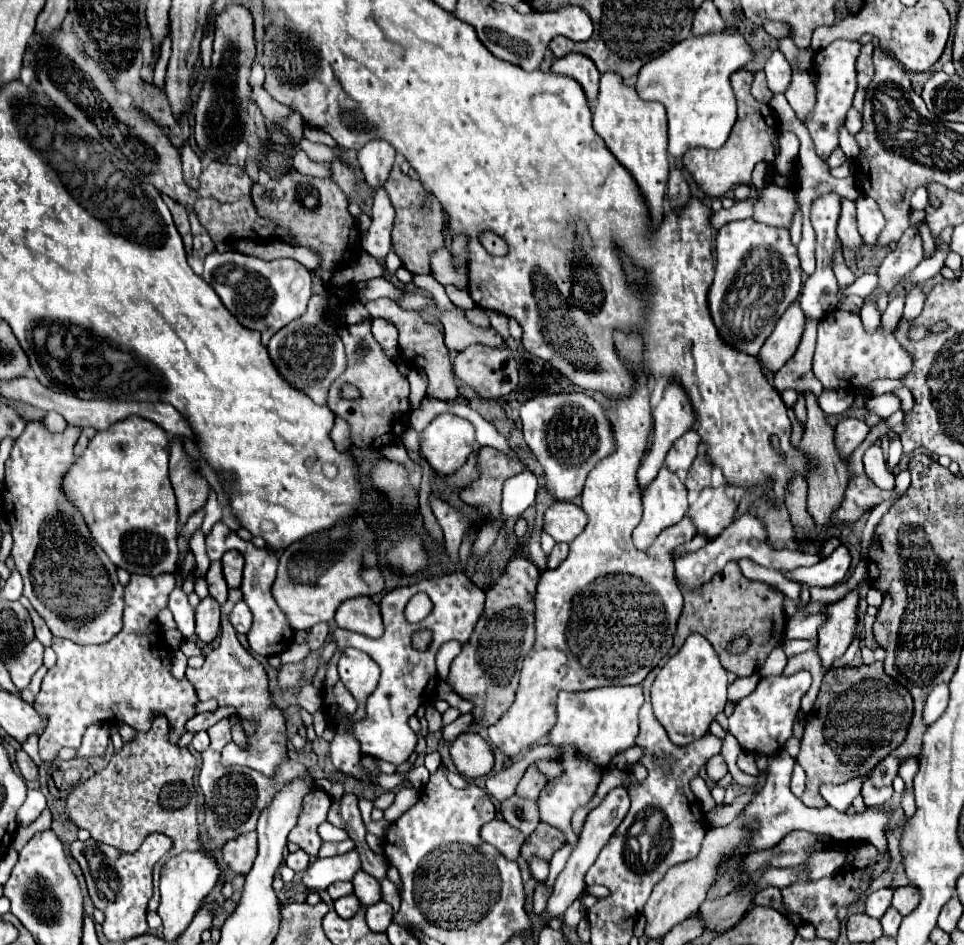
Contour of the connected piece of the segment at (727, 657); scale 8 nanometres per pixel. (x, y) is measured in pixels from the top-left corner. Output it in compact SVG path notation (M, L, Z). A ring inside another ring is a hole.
M738 562L726 564L726 568L718 576L714 576L714 580L710 580L710 584L702 588L702 592L690 592L688 600L690 600L688 620L692 626L686 626L686 604L684 604L684 612L678 618L678 632L674 636L674 646L670 648L670 656L674 656L682 648L684 640L690 634L702 634L714 646L720 664L728 672L734 672L736 676L752 676L764 666L768 654L784 642L784 630L786 630L784 594L766 582L748 580L742 574ZM768 608L770 608L770 626L768 626ZM734 636L746 636L750 640L750 650L738 656L728 654L726 644Z

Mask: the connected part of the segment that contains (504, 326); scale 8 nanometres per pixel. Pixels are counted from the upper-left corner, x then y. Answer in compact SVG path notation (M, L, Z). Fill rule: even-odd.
M488 312L488 318L492 322L492 328L496 328L504 338L508 338L508 318L504 314L498 314L498 312Z

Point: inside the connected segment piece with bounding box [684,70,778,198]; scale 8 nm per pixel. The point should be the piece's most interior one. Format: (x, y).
(750, 142)

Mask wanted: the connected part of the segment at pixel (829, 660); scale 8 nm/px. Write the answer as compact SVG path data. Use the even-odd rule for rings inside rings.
M854 590L854 592L848 592L846 598L842 598L840 602L834 602L834 604L830 604L830 608L826 608L828 622L824 626L820 626L820 630L818 630L820 642L816 646L824 672L832 670L834 660L842 658L852 642L856 620L858 620L856 606L858 606L859 600L859 591Z

